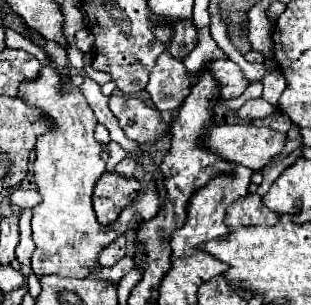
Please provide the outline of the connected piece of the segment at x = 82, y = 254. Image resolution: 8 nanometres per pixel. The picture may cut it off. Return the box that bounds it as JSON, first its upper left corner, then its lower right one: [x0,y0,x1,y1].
[18,26,158,278]

